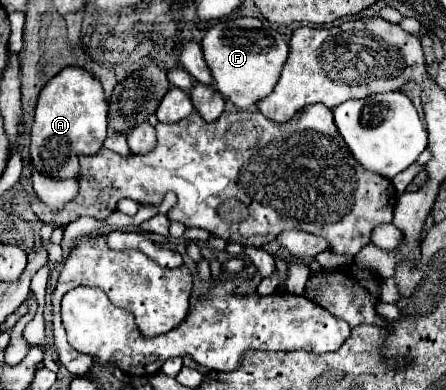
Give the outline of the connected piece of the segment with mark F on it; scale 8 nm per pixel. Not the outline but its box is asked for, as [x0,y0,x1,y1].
[202,16,288,110]

